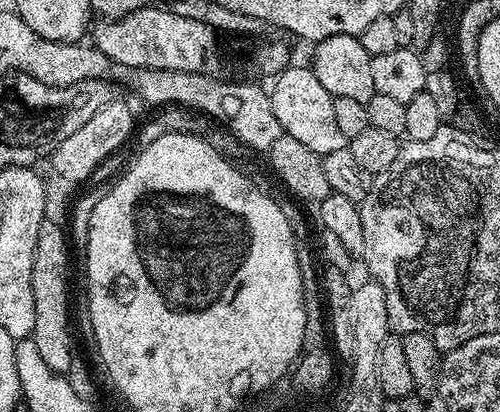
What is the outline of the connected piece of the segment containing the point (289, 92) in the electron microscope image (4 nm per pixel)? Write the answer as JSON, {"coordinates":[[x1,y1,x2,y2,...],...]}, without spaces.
{"coordinates":[[297,63,291,64,273,78,274,89,269,90,272,99,272,111,276,111,276,119,280,119,280,127,285,136,297,139,316,151,319,155,325,155,332,151,340,151,347,148,348,139,344,131,336,124,334,112,334,98,324,86,320,79,316,79,313,68]]}

